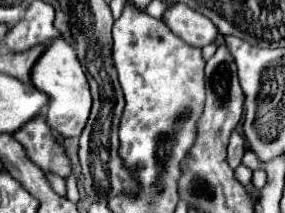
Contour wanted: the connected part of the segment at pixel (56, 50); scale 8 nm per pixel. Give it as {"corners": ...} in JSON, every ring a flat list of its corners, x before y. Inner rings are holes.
{"corners":[[62,38,52,40,48,50,36,62,36,66,32,70,32,80,38,90,42,90,50,96,50,104,46,110,48,126,54,128,56,132,60,132,60,136,64,136,64,138,80,136,86,126,86,120,90,116,92,94,88,90,88,78,74,54,74,48]]}

